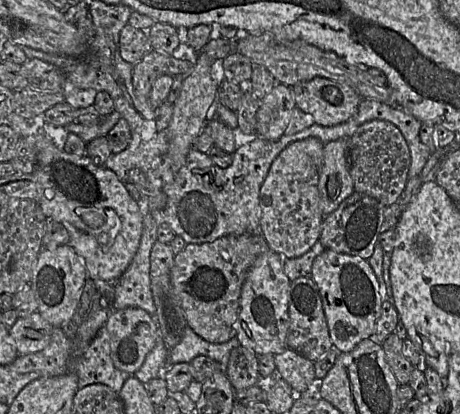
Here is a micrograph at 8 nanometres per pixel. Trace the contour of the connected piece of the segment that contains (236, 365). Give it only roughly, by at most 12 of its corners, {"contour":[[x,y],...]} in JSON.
{"contour":[[239,345],[226,374],[235,390],[260,380],[258,355]]}

